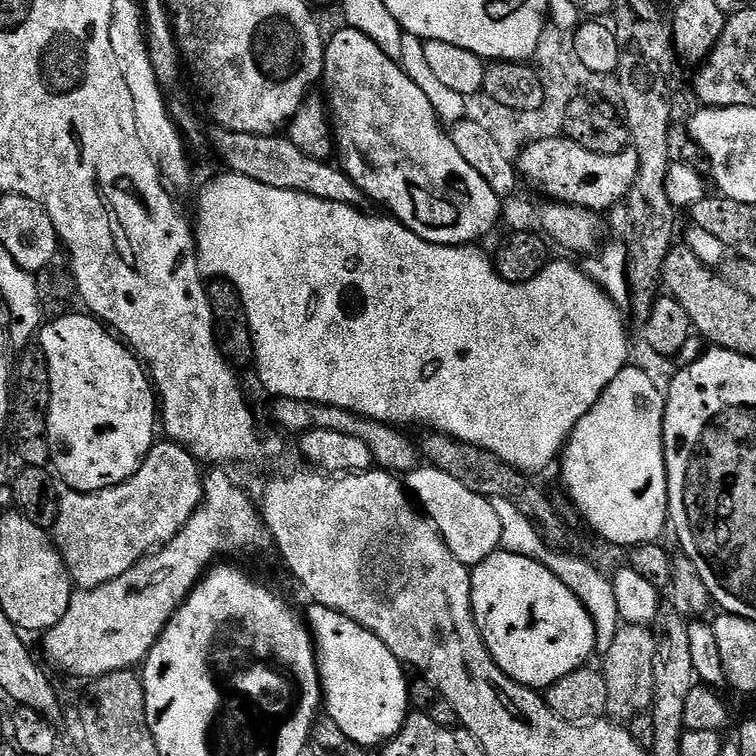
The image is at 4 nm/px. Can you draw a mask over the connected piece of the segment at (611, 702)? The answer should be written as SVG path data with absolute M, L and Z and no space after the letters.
M624 624L614 634L610 650L603 653L602 671L606 682L607 715L616 722L628 722L636 712L647 713L654 698L654 658L656 657L656 636L651 627L642 624Z

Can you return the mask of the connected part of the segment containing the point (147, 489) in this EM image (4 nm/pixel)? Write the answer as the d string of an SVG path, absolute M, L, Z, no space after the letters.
M153 443L142 466L126 482L101 492L68 490L63 493L65 496L59 497L56 523L51 527L50 535L77 589L97 588L106 582L114 582L114 578L122 578L122 574L129 572L139 560L171 542L204 500L205 477L202 472L200 476L201 465L181 444L160 443Z

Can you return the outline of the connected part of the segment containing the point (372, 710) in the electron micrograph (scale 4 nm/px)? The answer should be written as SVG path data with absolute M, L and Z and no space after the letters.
M309 603L308 616L306 615L306 627L312 633L312 643L316 649L316 667L320 670L320 687L322 689L322 704L326 709L327 719L333 720L342 730L342 734L346 734L354 743L359 744L369 750L375 749L374 746L383 746L400 733L400 728L404 721L410 715L410 705L408 702L408 682L409 677L404 676L406 671L405 665L396 657L396 655L387 648L387 646L379 640L374 634L370 634L370 630L366 630L362 626L358 626L358 622L354 622L350 618L346 618L342 614L338 614L338 610L327 608L321 604Z

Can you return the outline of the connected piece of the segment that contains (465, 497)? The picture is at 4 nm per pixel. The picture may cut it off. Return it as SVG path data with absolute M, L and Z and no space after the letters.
M417 466L407 473L406 488L418 501L423 515L440 532L444 544L450 546L458 562L475 566L500 548L502 524L498 522L496 506L489 497L474 494L474 490L466 490L462 482L431 466Z

